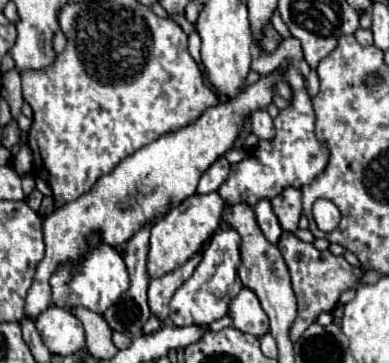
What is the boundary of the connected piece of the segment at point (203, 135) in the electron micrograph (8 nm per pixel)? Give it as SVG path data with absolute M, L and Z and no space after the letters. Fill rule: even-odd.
M285 61L271 75L261 77L257 83L245 87L235 99L221 103L217 107L209 107L197 121L161 135L153 143L141 147L133 155L125 157L111 173L101 175L95 185L83 193L79 199L65 203L55 209L49 217L43 219L43 235L45 235L45 255L37 265L37 273L33 285L27 295L25 315L37 317L51 305L49 293L49 277L57 269L59 263L79 259L87 247L85 237L89 233L101 233L103 241L121 249L129 237L133 237L143 225L155 221L165 215L171 207L179 205L187 197L195 195L199 177L215 163L225 151L229 151L239 135L243 119L249 117L255 109L265 109L273 99L273 83L283 79L283 71L291 61Z

